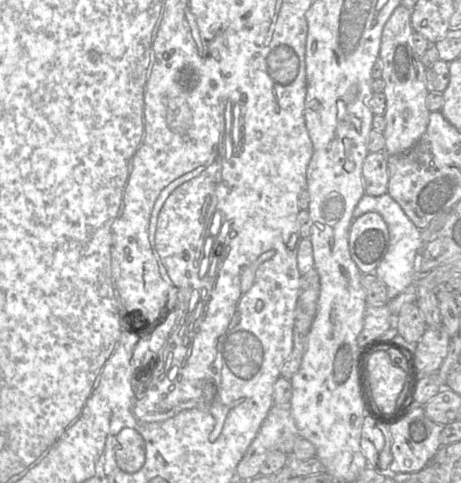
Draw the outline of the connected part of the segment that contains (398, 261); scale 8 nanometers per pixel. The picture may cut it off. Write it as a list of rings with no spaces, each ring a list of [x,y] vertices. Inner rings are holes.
[[[387,193],[380,196],[364,194],[353,211],[353,220],[367,212],[379,213],[388,227],[389,244],[374,274],[386,284],[388,300],[393,299],[408,288],[417,276],[416,266],[419,254],[425,246],[421,239],[421,230],[414,225],[401,206]]]

